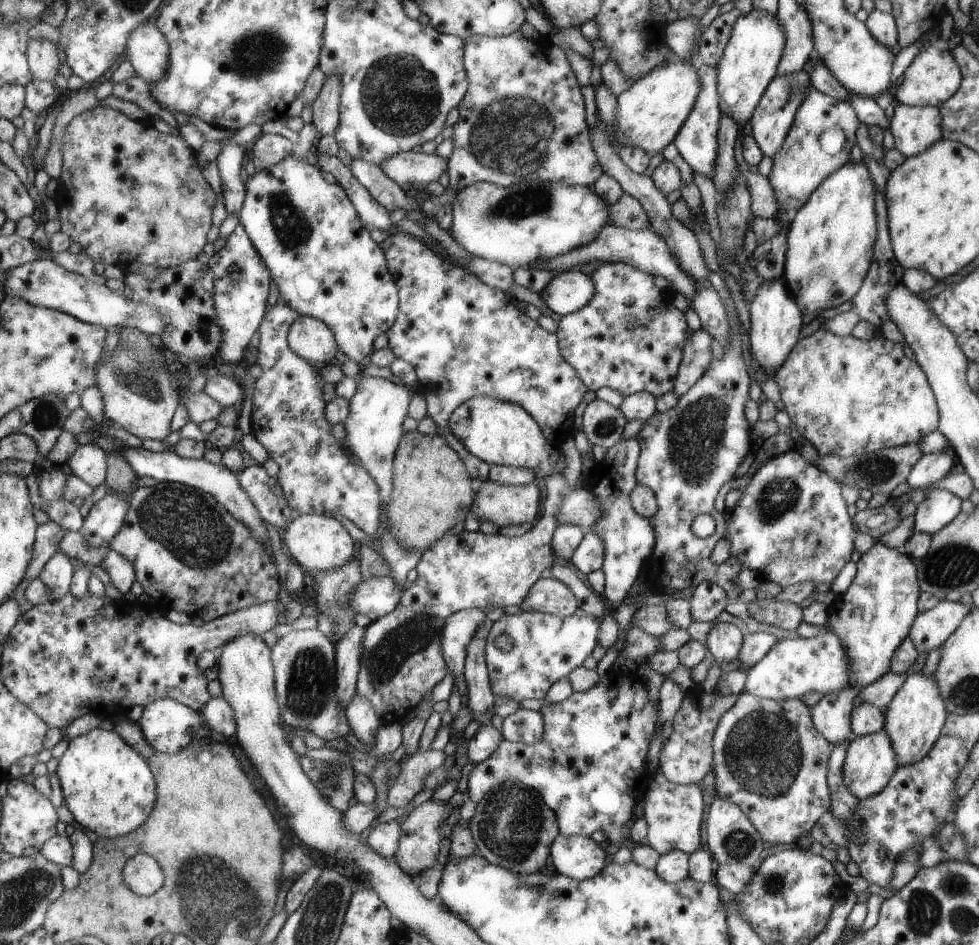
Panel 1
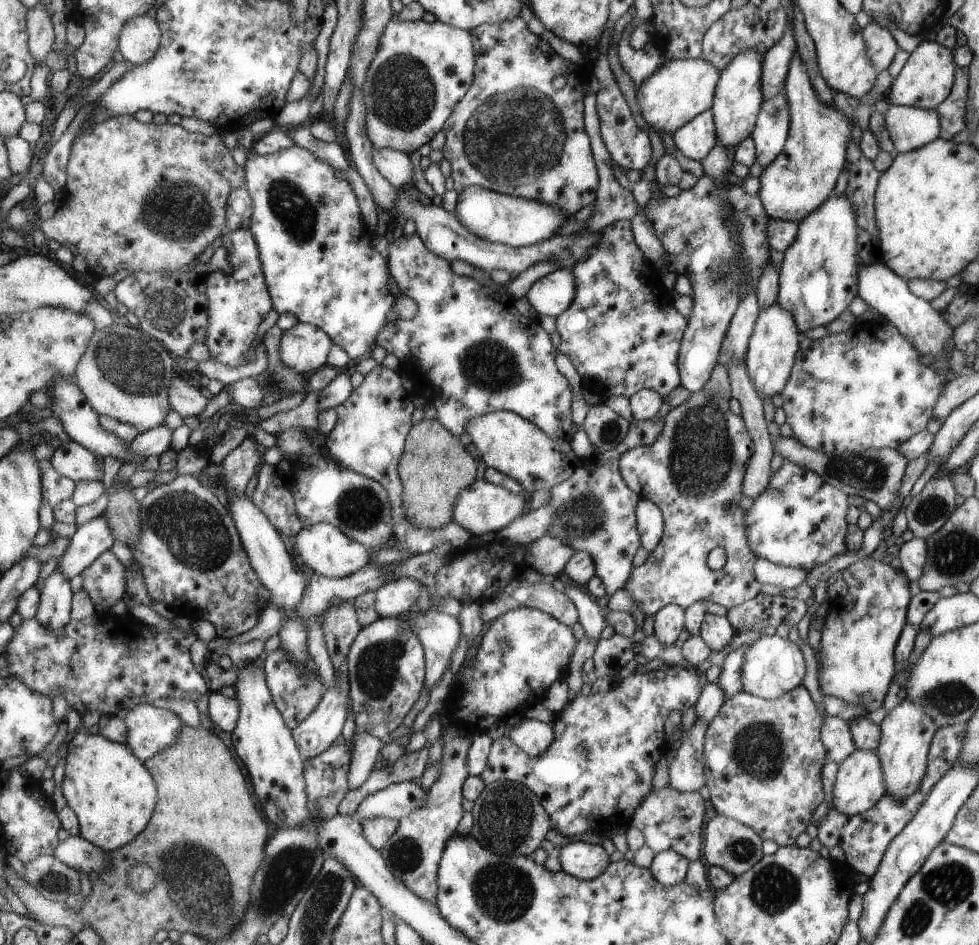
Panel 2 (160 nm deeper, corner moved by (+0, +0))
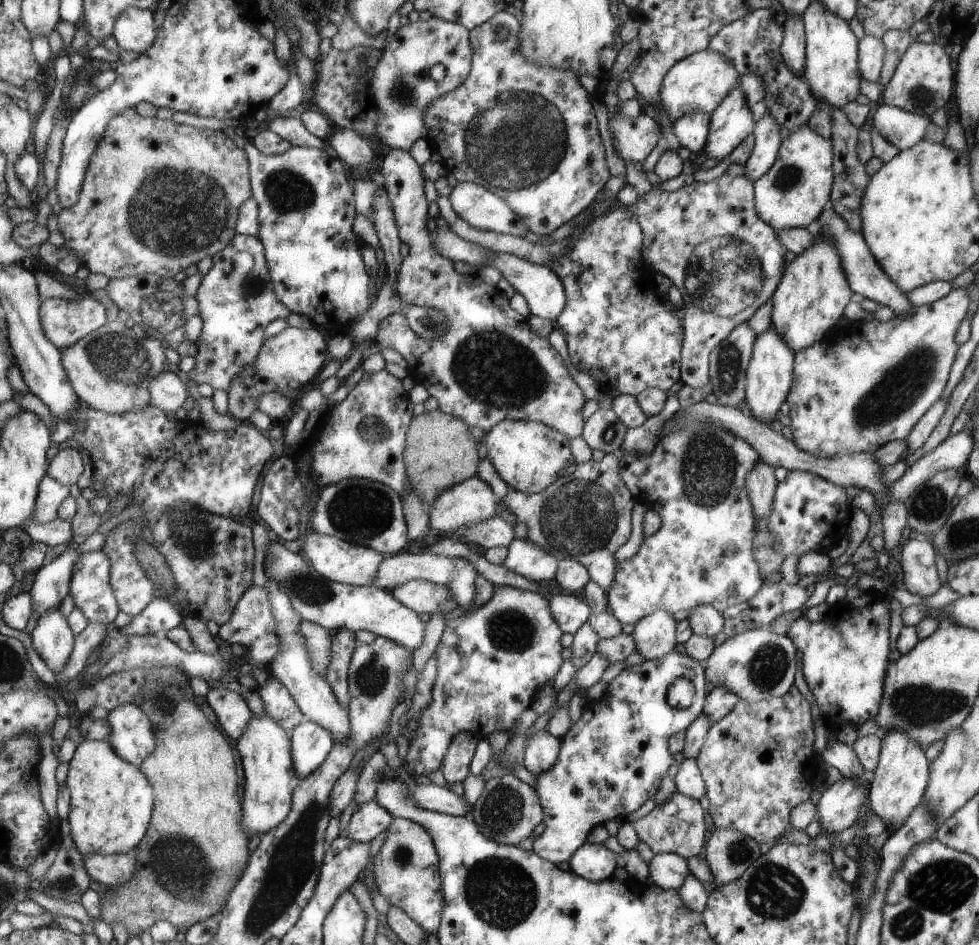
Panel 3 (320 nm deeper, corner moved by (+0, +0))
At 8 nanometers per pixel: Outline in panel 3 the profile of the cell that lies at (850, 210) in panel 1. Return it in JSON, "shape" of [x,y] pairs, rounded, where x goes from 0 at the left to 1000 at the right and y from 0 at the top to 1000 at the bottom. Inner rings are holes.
{"shape":[[[840,249],[836,253],[830,252],[828,261],[803,278],[788,315],[789,348],[799,357],[811,375],[839,361],[841,353],[856,341],[857,334],[861,332],[861,324],[869,313],[852,258]]]}

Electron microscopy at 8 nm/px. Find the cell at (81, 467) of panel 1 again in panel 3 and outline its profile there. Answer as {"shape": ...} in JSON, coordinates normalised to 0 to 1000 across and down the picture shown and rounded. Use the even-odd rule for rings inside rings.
{"shape":[[[78,475],[61,476],[49,493],[49,503],[65,513],[79,512],[81,504],[87,497],[85,483]]]}

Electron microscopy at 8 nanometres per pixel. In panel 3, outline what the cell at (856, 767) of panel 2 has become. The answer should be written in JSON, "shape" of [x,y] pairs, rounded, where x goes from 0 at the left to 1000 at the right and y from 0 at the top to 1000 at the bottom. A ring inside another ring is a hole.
{"shape":[[[854,823],[838,838],[834,851],[834,866],[838,877],[859,880],[869,875],[878,861],[878,853],[887,847],[887,828],[875,829],[871,824]]]}

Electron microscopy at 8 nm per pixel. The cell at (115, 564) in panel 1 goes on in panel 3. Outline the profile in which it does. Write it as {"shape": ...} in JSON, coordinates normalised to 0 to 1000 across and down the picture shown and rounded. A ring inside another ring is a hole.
{"shape":[[[102,581],[85,585],[78,593],[75,600],[74,613],[72,616],[70,630],[77,643],[91,655],[91,658],[100,658],[108,663],[114,663],[115,656],[122,650],[123,641],[112,617],[113,594],[110,586]]]}

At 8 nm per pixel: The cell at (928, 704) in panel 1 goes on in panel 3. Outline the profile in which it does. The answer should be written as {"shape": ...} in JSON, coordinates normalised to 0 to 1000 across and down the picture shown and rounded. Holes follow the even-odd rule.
{"shape":[[[916,774],[905,775],[899,780],[898,806],[893,822],[887,828],[887,857],[894,860],[910,879],[916,879],[927,863],[941,851],[948,832],[949,805],[935,784]]]}

